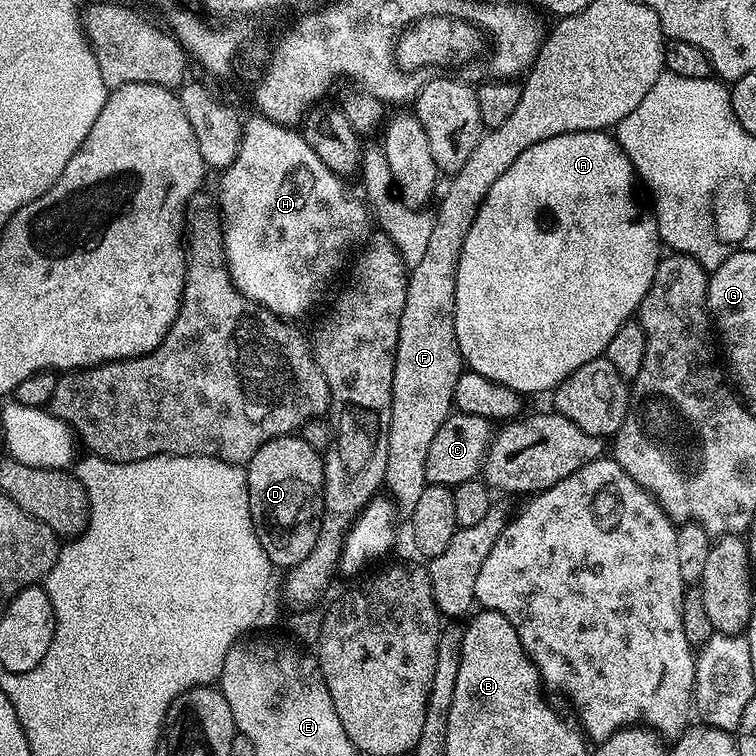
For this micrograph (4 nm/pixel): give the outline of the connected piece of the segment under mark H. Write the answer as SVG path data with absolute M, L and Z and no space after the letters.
M263 114L255 115L243 121L244 137L240 140L240 149L234 162L223 169L221 176L224 177L218 191L228 269L243 296L269 308L275 316L296 318L292 316L311 310L320 291L347 262L352 247L363 245L369 239L368 231L374 228L374 220L369 205L359 195L356 197L348 192L344 185L347 183L310 150L299 131L276 124Z

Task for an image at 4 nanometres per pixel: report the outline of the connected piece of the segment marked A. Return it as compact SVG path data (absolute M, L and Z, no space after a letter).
M601 130L558 134L558 138L546 138L546 142L530 146L530 150L517 158L514 166L510 166L510 170L506 170L506 174L502 174L494 186L490 186L490 194L486 194L481 202L474 226L470 226L470 234L466 234L466 246L462 246L462 258L456 271L456 337L465 365L471 371L494 382L502 382L502 386L510 386L510 390L521 394L551 393L567 376L574 374L578 366L586 366L586 362L599 360L607 353L610 338L618 334L627 320L637 315L642 298L646 298L646 290L650 290L650 282L654 282L654 274L662 259L662 241L655 215L640 205L636 197L636 184L638 188L636 169L630 158L620 149L616 139Z

